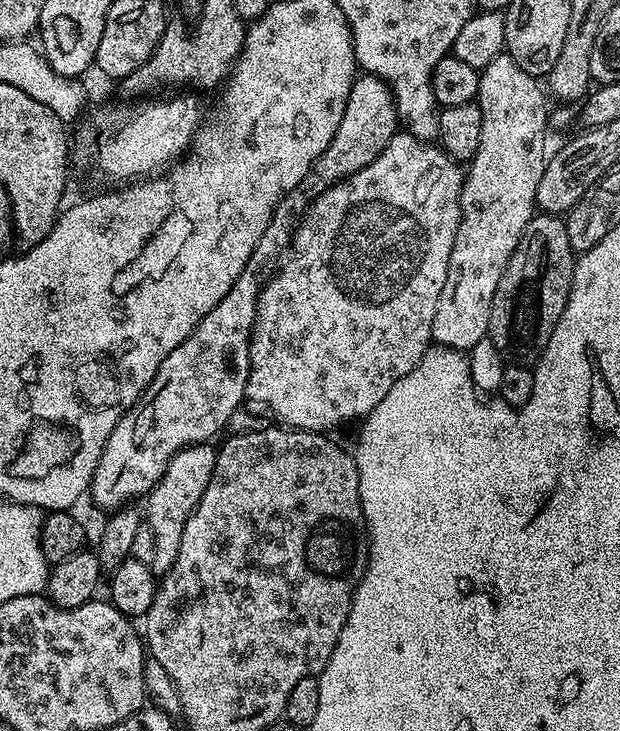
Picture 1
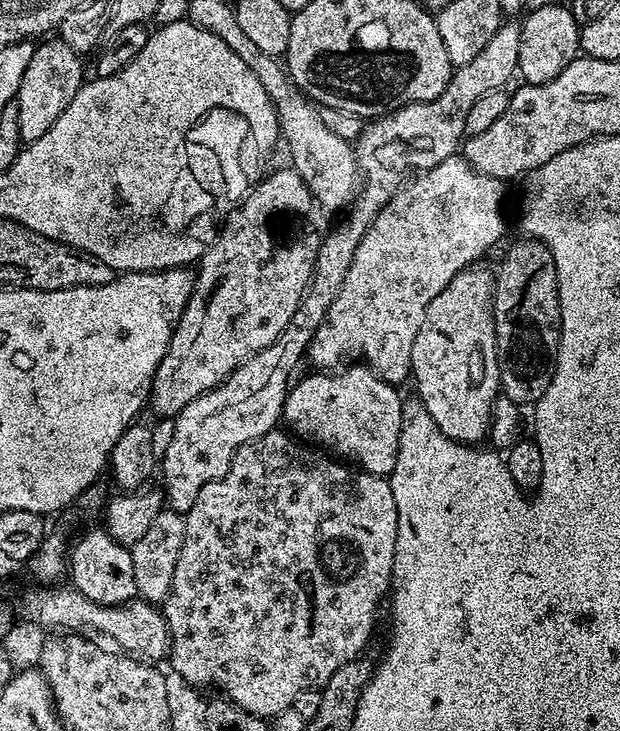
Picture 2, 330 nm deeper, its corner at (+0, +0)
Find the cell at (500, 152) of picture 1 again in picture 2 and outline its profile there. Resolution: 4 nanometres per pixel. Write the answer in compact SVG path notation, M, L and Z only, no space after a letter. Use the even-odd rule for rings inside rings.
M469 266L464 268L452 279L446 286L446 290L442 290L442 294L438 294L438 298L434 298L434 302L430 302L430 306L426 306L426 318L422 318L422 326L418 330L418 338L414 338L414 346L412 347L412 375L411 379L416 380L416 392L420 395L420 400L424 403L423 411L430 418L434 418L434 422L440 430L451 440L457 440L460 444L471 444L473 446L481 443L489 435L489 424L492 423L492 404L497 396L501 395L500 387L500 371L498 370L498 362L496 361L496 319L494 318L494 310L492 309L492 295L496 289L493 269L480 268L481 266Z

